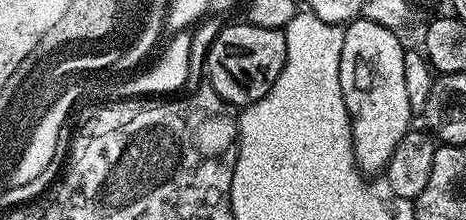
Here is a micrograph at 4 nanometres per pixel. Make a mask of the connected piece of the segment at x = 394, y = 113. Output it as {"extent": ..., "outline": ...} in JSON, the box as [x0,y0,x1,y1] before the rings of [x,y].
{"extent":[340,17,414,173],"outline":[[[363,17],[352,20],[343,28],[343,32],[340,84],[352,126],[356,165],[364,173],[383,172],[413,126],[414,112],[409,94],[406,93],[403,73],[406,47],[400,44],[401,36],[397,32],[382,29],[382,25]]]}

